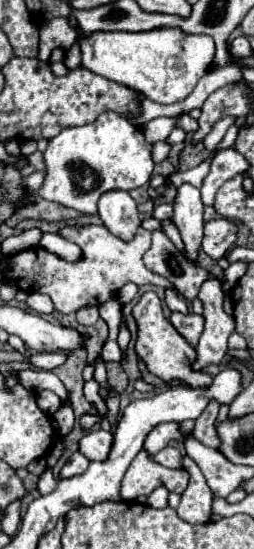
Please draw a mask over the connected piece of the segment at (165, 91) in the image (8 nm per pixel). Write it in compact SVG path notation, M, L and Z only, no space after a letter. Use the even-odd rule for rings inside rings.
M48 19L38 27L40 33L40 61L50 61L54 49L68 51L72 45L80 45L80 67L102 75L110 81L126 85L144 93L154 103L178 103L186 99L196 87L198 79L208 73L214 57L214 41L208 35L190 35L180 29L150 29L144 33L128 31L96 31L86 35L80 27L72 27L68 19Z

